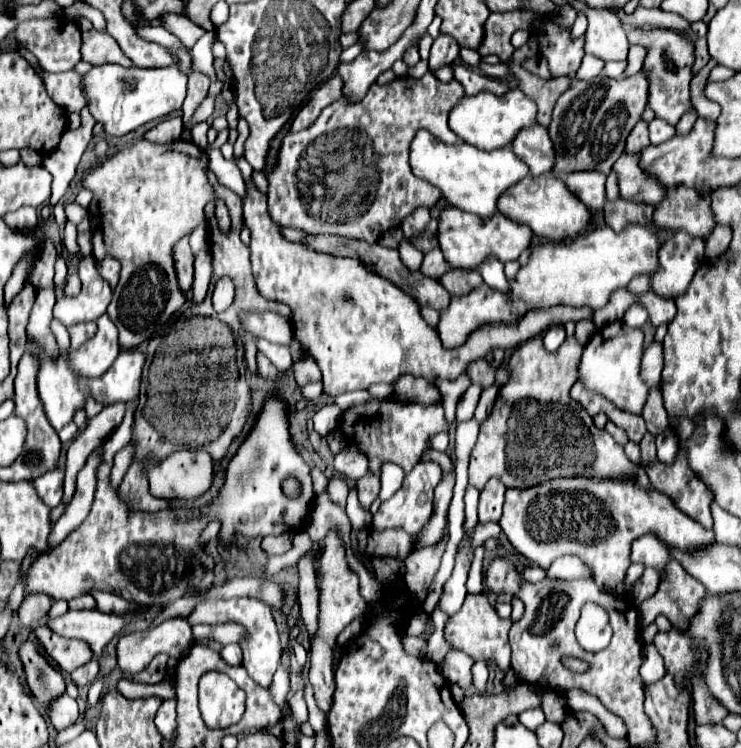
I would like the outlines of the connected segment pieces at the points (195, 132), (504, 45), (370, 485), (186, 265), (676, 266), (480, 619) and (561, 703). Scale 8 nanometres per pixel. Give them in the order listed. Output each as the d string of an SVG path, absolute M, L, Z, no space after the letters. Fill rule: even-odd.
M206 121L198 123L198 125L192 129L192 141L194 141L202 151L204 151L204 149L206 149L206 145L208 145L208 139L206 139L208 129L210 129L210 125L208 125Z
M508 11L508 13L490 13L486 21L486 43L482 43L482 51L478 51L482 57L484 55L498 55L502 63L512 63L514 47L510 43L510 37L514 31L524 29L528 33L534 33L542 21L542 15L532 13L532 11Z
M366 473L362 479L358 479L356 489L358 489L360 507L368 511L370 505L372 505L372 501L378 497L378 491L380 491L380 477Z
M188 237L180 239L180 241L172 247L172 259L174 259L174 271L176 271L176 277L178 277L180 291L186 293L186 291L192 287L192 275L194 275L194 269L192 269L194 257L192 257L192 253L190 253Z
M674 233L658 251L658 269L652 277L652 291L662 297L676 297L684 291L698 269L704 253L704 239Z
M484 593L480 595L468 595L462 609L454 613L446 627L444 627L444 637L446 641L458 649L470 655L474 661L480 659L492 659L502 671L510 669L510 645L508 645L508 631L510 631L510 619L498 617L496 609L492 609L490 601L486 599Z
M548 691L542 696L541 708L544 711L546 721L562 723L568 705L566 705L566 699L562 695L558 695L554 691Z

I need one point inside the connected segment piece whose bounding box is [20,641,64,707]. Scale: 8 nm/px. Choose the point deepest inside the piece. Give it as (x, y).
(45, 682)

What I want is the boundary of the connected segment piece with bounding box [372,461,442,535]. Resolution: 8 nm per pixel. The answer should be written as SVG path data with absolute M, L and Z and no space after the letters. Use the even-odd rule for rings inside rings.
M426 461L426 463L418 463L418 467L414 467L414 471L410 471L410 475L406 475L402 487L380 505L378 513L372 519L372 527L374 529L386 529L386 527L402 527L406 533L414 535L422 529L422 523L426 523L426 519L430 519L432 515L432 499L434 499L434 489L436 485L442 481L442 467L434 461Z

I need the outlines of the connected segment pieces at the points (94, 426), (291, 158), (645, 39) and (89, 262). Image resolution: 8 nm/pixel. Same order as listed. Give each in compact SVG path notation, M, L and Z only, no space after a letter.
M114 403L110 407L104 407L100 415L88 421L86 429L72 441L68 449L68 461L66 461L66 477L64 477L64 497L62 503L68 505L76 491L76 473L84 467L88 455L104 443L104 439L122 423L126 405Z
M426 73L422 79L406 75L396 77L388 85L374 83L360 101L340 97L338 101L330 103L306 131L286 133L278 151L278 161L272 171L266 173L268 207L272 219L282 227L302 229L310 235L342 235L364 239L366 243L376 243L386 229L398 225L406 215L410 215L410 211L414 211L414 207L434 205L440 191L436 187L432 189L428 181L416 177L410 171L410 139L418 129L428 129L446 143L460 143L460 139L448 129L446 119L450 107L454 107L454 103L458 103L462 97L464 89L458 81L452 79L448 83L440 83L432 73Z
M634 27L632 31L628 31L628 41L630 45L646 47L646 59L642 71L648 79L648 107L656 113L656 117L676 125L682 113L692 107L690 79L692 79L692 65L696 59L694 39L664 27Z
M84 257L80 261L80 281L80 295L60 295L54 305L54 317L66 327L84 321L96 321L106 313L106 307L112 297L110 285L100 277L94 257Z

